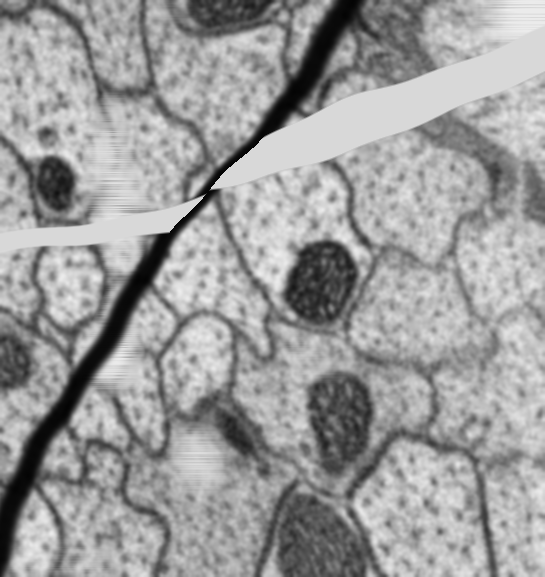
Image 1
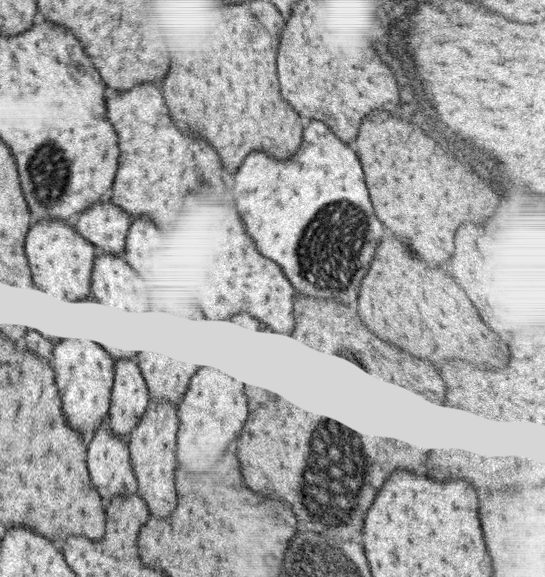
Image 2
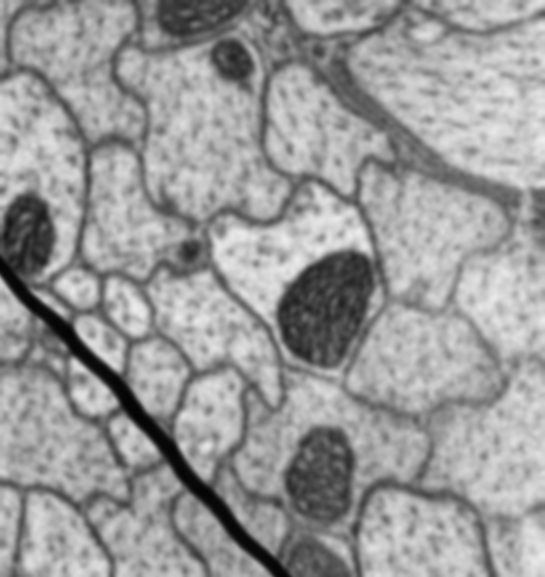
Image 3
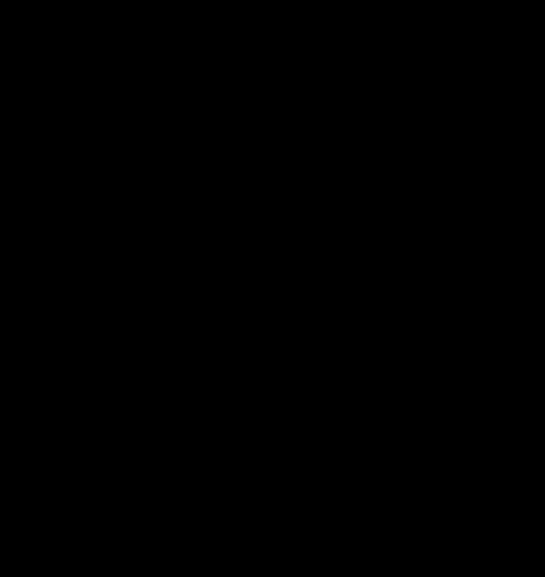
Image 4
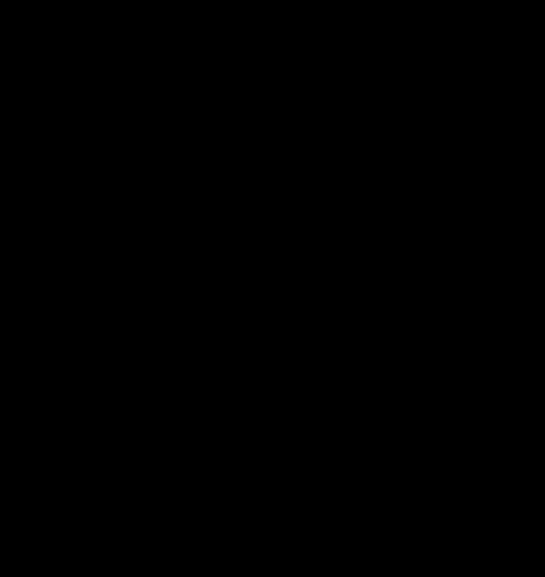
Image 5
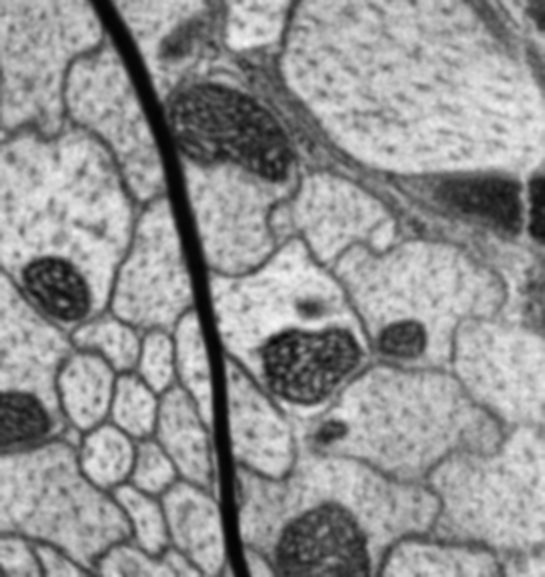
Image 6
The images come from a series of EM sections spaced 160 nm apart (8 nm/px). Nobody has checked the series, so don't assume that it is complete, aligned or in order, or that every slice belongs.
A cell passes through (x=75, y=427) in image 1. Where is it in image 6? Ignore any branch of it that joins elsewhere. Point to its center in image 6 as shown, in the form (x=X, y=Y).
(x=143, y=510)

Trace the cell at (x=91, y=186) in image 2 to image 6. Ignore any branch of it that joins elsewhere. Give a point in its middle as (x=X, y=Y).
(x=54, y=231)

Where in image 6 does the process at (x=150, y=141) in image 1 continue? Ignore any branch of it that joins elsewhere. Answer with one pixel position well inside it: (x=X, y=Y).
(x=147, y=291)

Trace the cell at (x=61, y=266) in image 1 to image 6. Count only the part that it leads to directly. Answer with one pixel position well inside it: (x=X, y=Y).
(x=87, y=382)

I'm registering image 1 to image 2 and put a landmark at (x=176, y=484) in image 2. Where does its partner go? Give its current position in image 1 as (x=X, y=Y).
(x=166, y=458)

